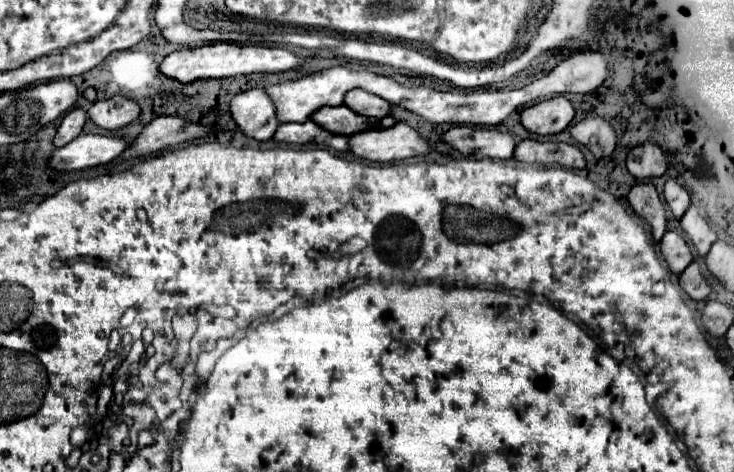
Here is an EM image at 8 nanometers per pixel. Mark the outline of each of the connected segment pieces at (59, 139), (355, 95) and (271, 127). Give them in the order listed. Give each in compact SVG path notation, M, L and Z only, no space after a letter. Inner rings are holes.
M82 108L70 110L70 112L64 116L64 120L62 120L62 124L60 124L58 132L56 132L54 146L60 148L60 146L72 142L72 140L82 132L84 122L86 122L86 110L82 110Z
M350 90L346 96L344 96L344 104L348 108L352 108L354 112L362 114L362 116L368 116L368 118L384 118L388 116L390 112L390 102L386 102L384 98L378 98L376 94L370 94L370 92L364 92L364 90Z
M262 88L236 94L230 102L230 114L240 130L256 140L270 140L280 126L274 102Z

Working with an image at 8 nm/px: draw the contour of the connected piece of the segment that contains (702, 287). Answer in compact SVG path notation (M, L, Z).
M692 262L690 268L686 268L686 270L680 274L680 286L682 286L684 292L686 292L690 298L694 298L694 300L704 300L704 298L712 292L712 286L710 286L708 280L702 276L698 262Z

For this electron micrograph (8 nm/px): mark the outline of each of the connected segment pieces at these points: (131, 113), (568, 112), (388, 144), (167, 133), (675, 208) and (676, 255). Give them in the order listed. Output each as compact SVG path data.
M120 94L94 102L92 108L88 110L88 116L94 124L106 130L118 130L128 126L132 120L136 120L140 114L140 106L134 100L128 100Z
M564 96L538 102L522 112L522 124L534 134L558 134L574 118L574 108Z
M398 122L384 130L366 130L350 136L352 154L372 162L406 160L432 150L432 144L412 126Z
M160 116L144 128L144 132L122 154L122 158L162 150L162 148L176 146L180 142L194 140L194 138L204 138L208 132L212 132L212 128L206 124L198 124L188 118L178 118L178 116Z
M676 178L666 180L664 198L666 198L666 202L668 202L668 206L676 218L680 218L690 206L690 192Z
M666 232L664 234L664 238L660 242L660 250L662 250L662 256L668 262L668 268L676 274L680 274L694 260L694 256L690 252L690 246L676 232Z

